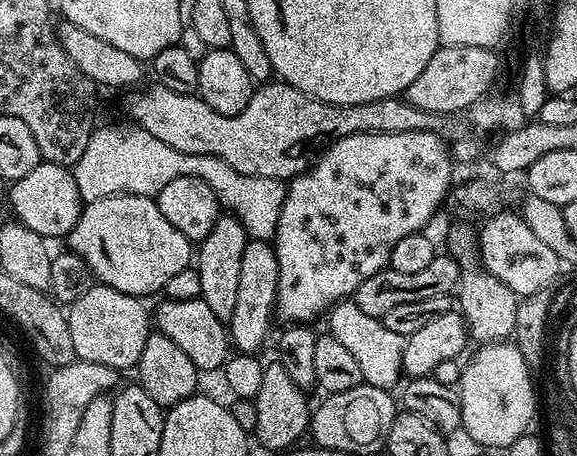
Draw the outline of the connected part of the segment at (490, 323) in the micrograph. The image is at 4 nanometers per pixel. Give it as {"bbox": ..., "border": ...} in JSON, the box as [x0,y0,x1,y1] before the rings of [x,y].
{"bbox":[450,228,518,345],"border":[[[460,228],[456,232],[456,241],[450,248],[450,254],[460,263],[460,282],[458,297],[460,296],[459,311],[468,326],[468,335],[477,345],[495,344],[509,339],[508,335],[516,332],[516,318],[518,315],[518,297],[514,290],[506,283],[494,277],[481,266],[478,255],[478,244],[474,239],[474,232],[468,228]]]}

